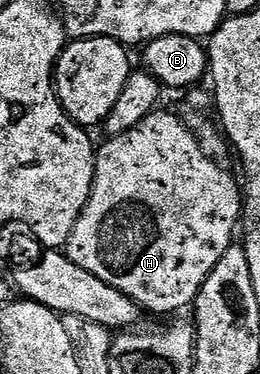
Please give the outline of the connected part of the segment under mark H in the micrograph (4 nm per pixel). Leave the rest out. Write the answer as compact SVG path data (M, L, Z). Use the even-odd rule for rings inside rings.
M155 111L148 117L142 119L132 130L116 136L109 136L108 142L102 144L96 151L96 178L92 184L92 194L86 203L86 207L80 212L78 223L70 235L66 246L66 255L78 267L90 271L90 275L98 275L102 283L110 283L110 287L118 287L122 295L126 295L140 306L141 310L152 313L176 313L179 309L184 309L195 302L196 296L200 294L202 283L216 268L216 264L224 255L233 248L232 236L237 236L238 226L242 221L244 212L244 198L242 196L242 185L239 180L232 178L232 173L228 169L223 169L212 157L204 154L204 149L200 146L200 141L175 117L172 113L162 113Z

